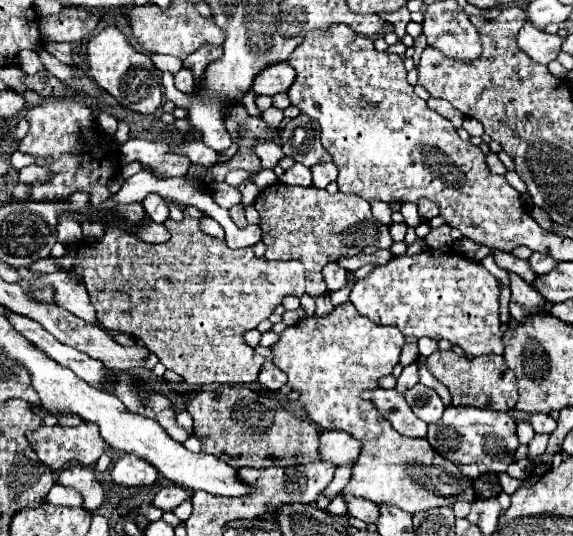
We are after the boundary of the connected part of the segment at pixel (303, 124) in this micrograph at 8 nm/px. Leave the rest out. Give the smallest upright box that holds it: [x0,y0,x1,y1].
[278,114,332,168]

